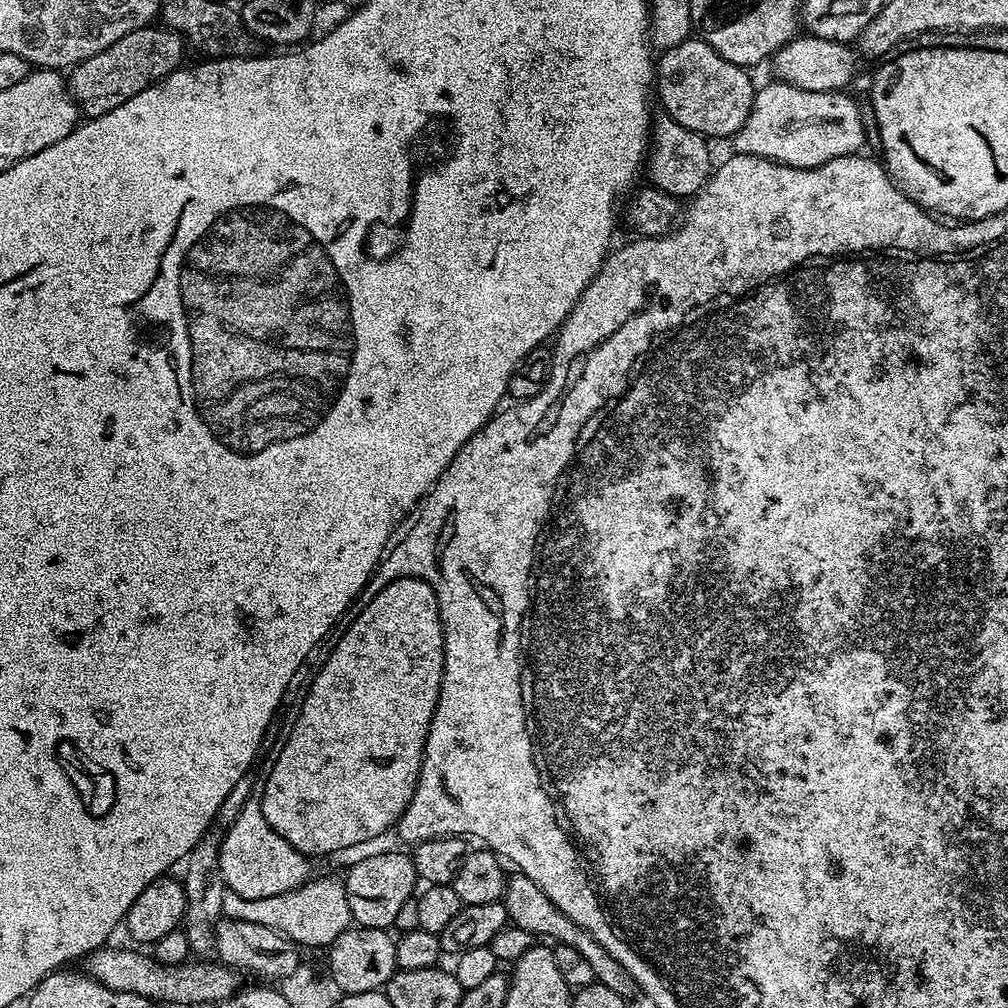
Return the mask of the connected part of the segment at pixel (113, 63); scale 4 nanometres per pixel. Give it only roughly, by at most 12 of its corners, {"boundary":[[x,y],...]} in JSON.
{"boundary":[[167,26],[135,28],[67,73],[101,116],[185,63]]}

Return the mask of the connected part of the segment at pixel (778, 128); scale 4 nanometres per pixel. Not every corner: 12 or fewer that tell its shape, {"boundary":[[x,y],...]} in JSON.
{"boundary":[[757,87],[737,156],[817,168],[859,153],[847,91]]}

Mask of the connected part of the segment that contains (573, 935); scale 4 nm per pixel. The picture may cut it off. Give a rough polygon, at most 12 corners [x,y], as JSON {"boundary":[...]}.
{"boundary":[[530,878],[505,883],[511,924],[533,938],[574,946],[595,983],[625,998],[634,978]]}

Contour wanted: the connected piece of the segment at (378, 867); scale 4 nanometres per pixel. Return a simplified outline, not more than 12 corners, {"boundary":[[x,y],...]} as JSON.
{"boundary":[[376,852],[343,877],[362,928],[391,929],[413,899],[411,855]]}

